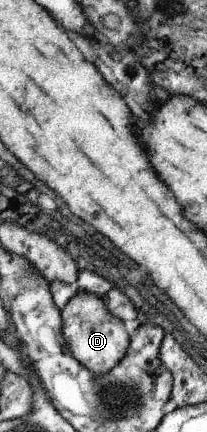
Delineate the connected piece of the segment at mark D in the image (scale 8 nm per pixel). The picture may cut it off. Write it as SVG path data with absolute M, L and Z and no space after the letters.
M77 291L63 308L63 333L69 350L81 364L94 373L108 373L128 352L129 334L120 318L113 316L103 298Z

